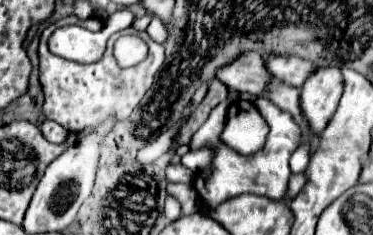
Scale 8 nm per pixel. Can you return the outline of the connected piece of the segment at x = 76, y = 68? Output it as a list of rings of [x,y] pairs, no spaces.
[[[78,17],[58,20],[49,25],[39,37],[39,79],[42,87],[44,87],[44,115],[46,115],[46,119],[52,119],[52,121],[56,121],[62,127],[72,129],[72,131],[98,127],[98,123],[102,123],[102,119],[110,119],[110,115],[114,111],[118,111],[120,121],[128,119],[130,113],[134,111],[134,107],[144,97],[144,93],[150,89],[156,71],[164,63],[164,47],[160,43],[156,43],[146,31],[136,31],[134,27],[128,27],[128,35],[138,35],[140,39],[144,39],[148,43],[150,51],[148,51],[148,57],[142,63],[132,67],[122,69],[112,55],[114,41],[120,35],[112,35],[108,39],[108,47],[106,47],[104,57],[96,63],[90,63],[90,65],[68,61],[64,57],[58,57],[58,55],[50,53],[48,39],[56,28],[64,25],[90,27],[90,23],[92,21],[80,21]]]

